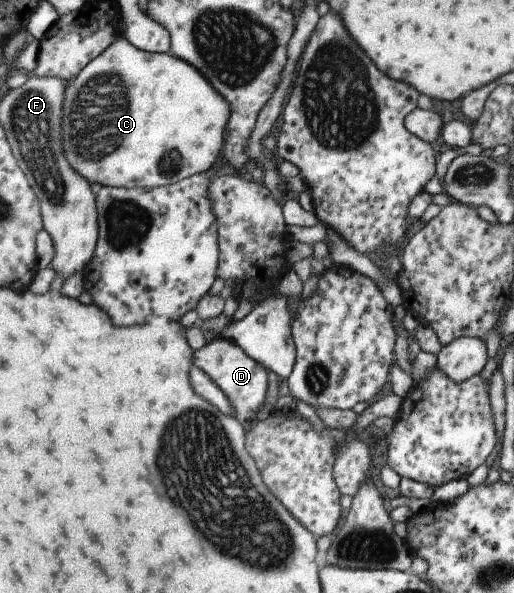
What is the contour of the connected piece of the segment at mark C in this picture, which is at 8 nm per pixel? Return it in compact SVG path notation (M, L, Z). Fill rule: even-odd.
M124 34L84 70L69 82L64 100L62 141L72 167L90 183L128 189L166 187L209 172L219 162L232 104L196 66L173 53L141 50Z

